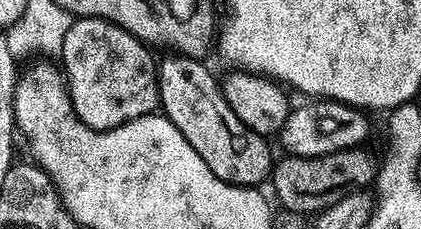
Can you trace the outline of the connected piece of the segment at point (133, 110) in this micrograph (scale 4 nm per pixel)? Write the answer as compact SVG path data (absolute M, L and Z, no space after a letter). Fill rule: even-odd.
M80 16L71 23L59 57L73 108L83 125L110 131L158 110L158 66L150 51L140 39L106 19Z

